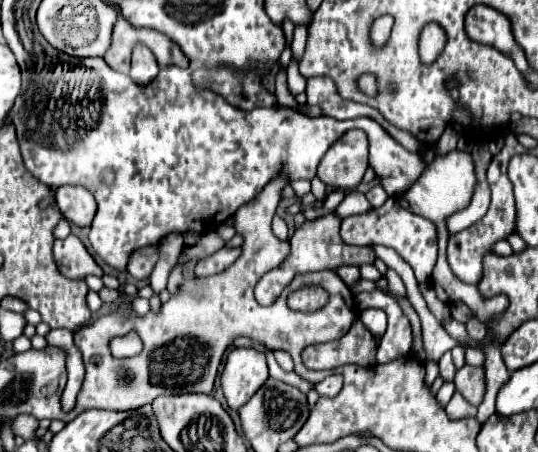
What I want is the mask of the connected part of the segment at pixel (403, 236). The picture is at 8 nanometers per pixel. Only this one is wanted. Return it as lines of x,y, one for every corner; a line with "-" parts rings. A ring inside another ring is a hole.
390,197
378,209
370,209
360,215
344,217
340,223
340,237
350,245
370,245
372,243
372,245
384,245
384,247
394,249
414,269
418,283
428,281
428,277
434,269
434,263
436,263
436,253
438,253
436,225
432,221
400,207
400,203
394,197

